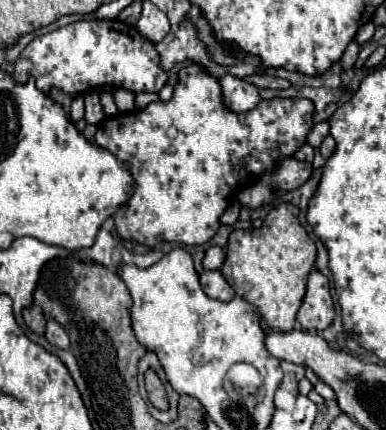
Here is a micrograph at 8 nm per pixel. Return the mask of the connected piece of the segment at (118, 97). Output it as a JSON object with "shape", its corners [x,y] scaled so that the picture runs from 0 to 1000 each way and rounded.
{"shape":[[[298,207],[293,212],[293,226],[298,226],[298,240],[303,240],[303,249],[308,249],[313,263],[350,258],[350,244],[345,244],[350,221],[339,212],[329,212],[329,207]]]}

